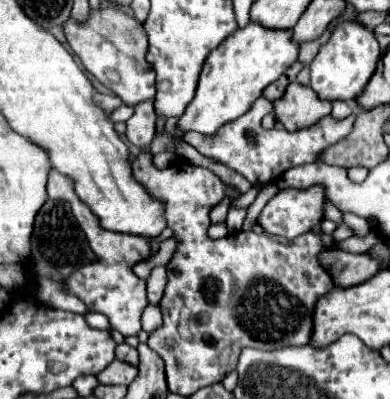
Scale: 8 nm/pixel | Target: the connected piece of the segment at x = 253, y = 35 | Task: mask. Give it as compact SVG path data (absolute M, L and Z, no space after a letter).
M250 22L246 28L238 28L230 34L204 62L196 96L186 106L184 114L178 118L178 132L200 132L204 136L216 134L226 122L246 114L252 104L260 98L262 90L278 80L298 56L298 44L294 44L290 30L268 30L256 22Z

